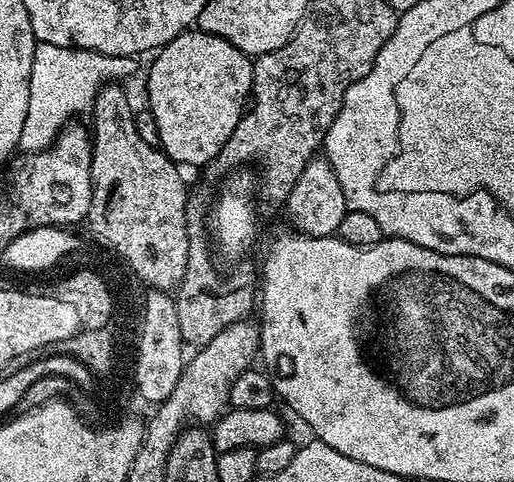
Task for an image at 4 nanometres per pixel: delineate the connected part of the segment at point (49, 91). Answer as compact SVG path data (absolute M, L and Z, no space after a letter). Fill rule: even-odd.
M39 43L34 51L34 67L30 67L30 107L26 107L26 124L22 126L20 153L37 153L49 149L61 129L79 113L87 114L103 85L119 82L136 69L136 57L107 57L89 49L54 47Z

